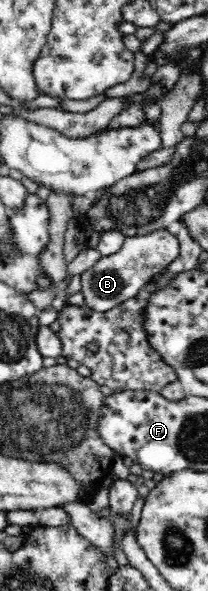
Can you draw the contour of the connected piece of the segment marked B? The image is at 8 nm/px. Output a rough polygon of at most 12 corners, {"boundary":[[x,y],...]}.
{"boundary":[[170,229],[125,237],[82,273],[85,304],[135,299],[180,254]]}

